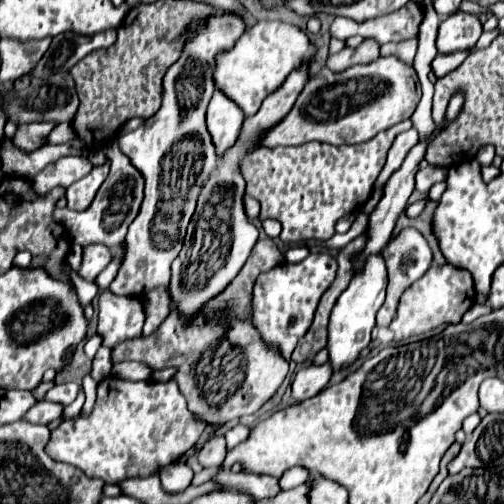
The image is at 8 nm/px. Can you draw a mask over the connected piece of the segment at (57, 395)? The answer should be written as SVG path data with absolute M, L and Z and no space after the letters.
M67 382L67 384L55 384L47 394L45 394L45 400L51 400L51 402L59 402L63 406L71 404L75 398L77 398L77 392L79 392L79 386L75 382Z

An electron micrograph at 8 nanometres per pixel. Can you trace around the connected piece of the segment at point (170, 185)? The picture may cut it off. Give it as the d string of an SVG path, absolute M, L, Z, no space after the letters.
M213 14L207 20L191 20L187 32L193 36L187 40L181 58L169 66L163 78L161 108L145 120L141 128L119 138L121 152L129 156L135 168L145 176L145 200L139 216L129 226L121 266L111 282L111 290L119 296L145 296L153 288L165 288L169 284L169 268L183 246L197 196L219 160L205 126L207 104L215 92L215 60L217 54L233 48L245 30L247 24L237 14Z

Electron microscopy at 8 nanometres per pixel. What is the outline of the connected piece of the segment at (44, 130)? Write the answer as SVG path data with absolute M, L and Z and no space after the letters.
M33 122L33 124L19 126L15 136L13 136L13 140L15 140L15 144L19 148L35 150L45 142L45 136L51 132L53 126L55 126L53 122Z

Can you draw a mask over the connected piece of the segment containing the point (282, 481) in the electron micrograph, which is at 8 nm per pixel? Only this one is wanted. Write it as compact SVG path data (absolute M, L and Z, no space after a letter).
M291 468L291 470L287 470L287 472L279 478L279 486L283 488L283 490L299 486L299 484L303 484L303 482L307 480L307 476L309 476L309 472L307 472L305 468Z

